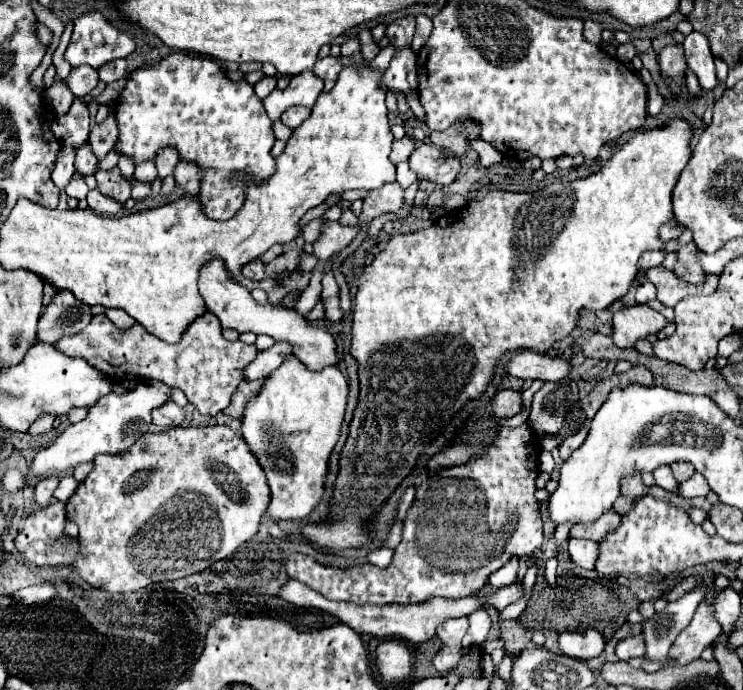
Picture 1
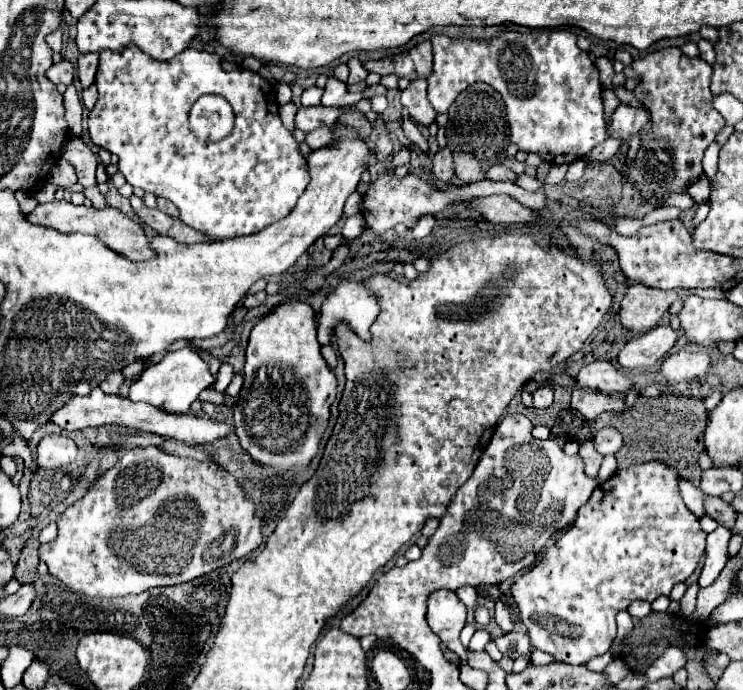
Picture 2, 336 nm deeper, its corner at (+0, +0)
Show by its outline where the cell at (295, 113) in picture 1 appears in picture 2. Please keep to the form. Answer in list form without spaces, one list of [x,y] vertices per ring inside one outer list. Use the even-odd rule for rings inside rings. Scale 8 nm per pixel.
[[[312,106],[312,108],[298,108],[296,114],[296,126],[304,132],[312,132],[320,126],[332,126],[336,124],[340,116],[338,108],[326,108],[326,106]]]

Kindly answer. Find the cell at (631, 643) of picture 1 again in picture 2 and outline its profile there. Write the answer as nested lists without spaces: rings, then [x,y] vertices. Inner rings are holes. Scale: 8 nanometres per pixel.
[[[606,652],[604,656],[598,656],[598,658],[592,658],[590,662],[586,662],[586,666],[592,668],[592,672],[602,672],[610,662],[612,662],[612,656],[610,656],[610,652]]]

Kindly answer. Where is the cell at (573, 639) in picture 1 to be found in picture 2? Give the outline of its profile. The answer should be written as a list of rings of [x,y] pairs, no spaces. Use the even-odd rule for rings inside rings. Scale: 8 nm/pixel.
[[[646,462],[618,470],[592,492],[574,524],[554,546],[546,548],[540,562],[514,580],[510,594],[534,648],[552,654],[558,662],[586,664],[590,658],[610,650],[616,636],[616,614],[620,610],[628,610],[634,600],[654,602],[658,596],[670,596],[674,584],[690,578],[704,554],[706,532],[702,532],[698,518],[682,502],[680,490],[676,488],[678,480],[678,472],[664,462]],[[562,622],[570,624],[580,636],[568,638],[558,634]]]

